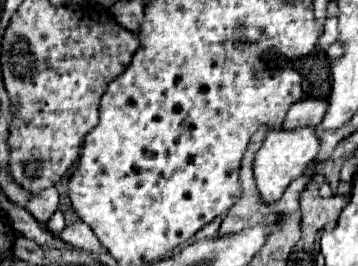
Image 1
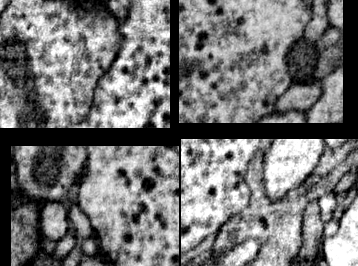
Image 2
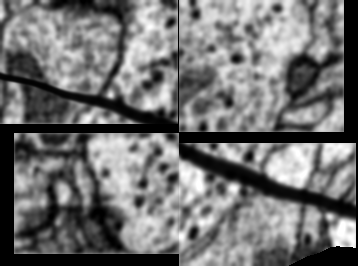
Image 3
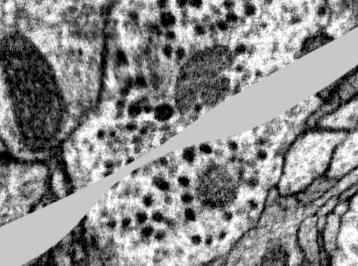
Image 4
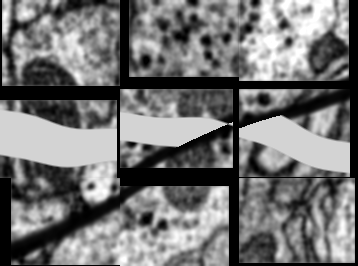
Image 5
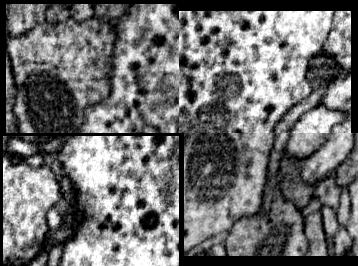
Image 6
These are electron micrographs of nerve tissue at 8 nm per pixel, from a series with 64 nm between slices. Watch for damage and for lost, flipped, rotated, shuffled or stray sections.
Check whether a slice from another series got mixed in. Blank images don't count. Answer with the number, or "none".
none

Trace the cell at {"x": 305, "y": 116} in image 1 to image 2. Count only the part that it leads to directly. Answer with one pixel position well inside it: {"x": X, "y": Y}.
{"x": 299, "y": 98}

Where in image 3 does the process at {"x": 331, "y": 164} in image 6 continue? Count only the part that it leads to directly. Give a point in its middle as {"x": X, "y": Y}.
{"x": 338, "y": 147}

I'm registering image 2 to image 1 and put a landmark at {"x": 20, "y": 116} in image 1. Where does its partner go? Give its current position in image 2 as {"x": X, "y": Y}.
{"x": 10, "y": 110}

